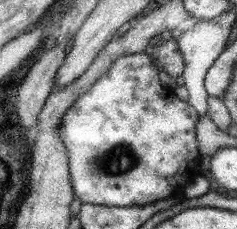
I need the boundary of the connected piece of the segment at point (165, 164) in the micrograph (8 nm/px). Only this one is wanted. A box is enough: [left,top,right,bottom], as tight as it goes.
[59,52,202,207]

